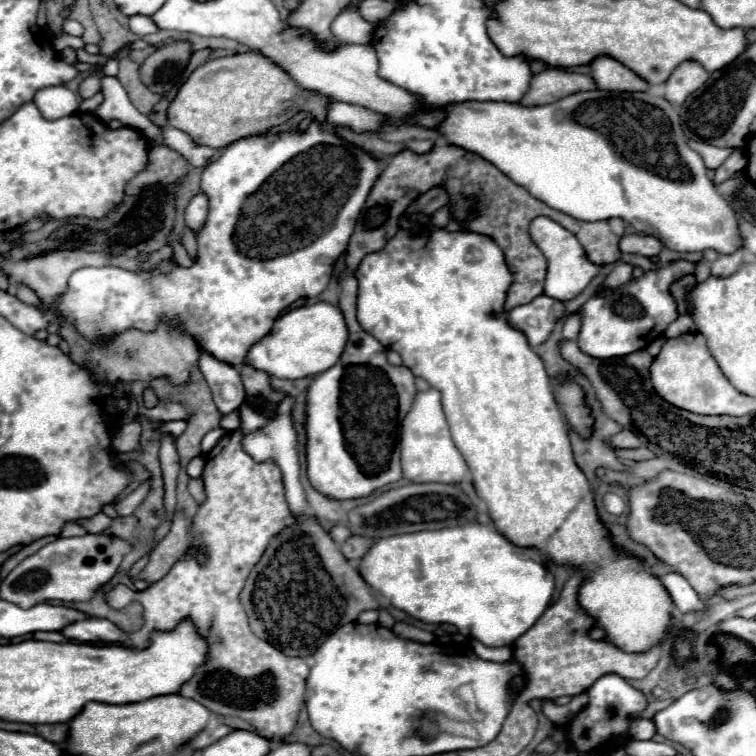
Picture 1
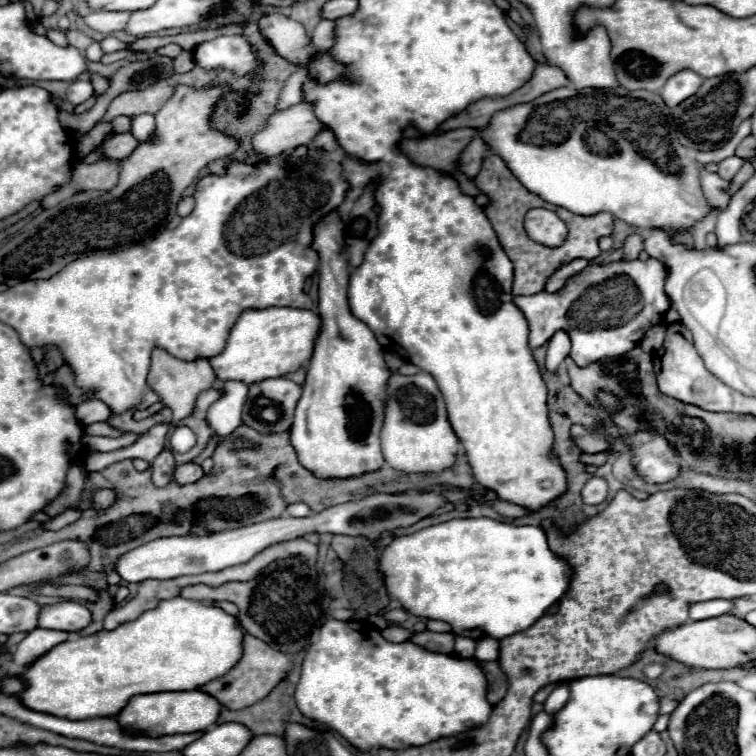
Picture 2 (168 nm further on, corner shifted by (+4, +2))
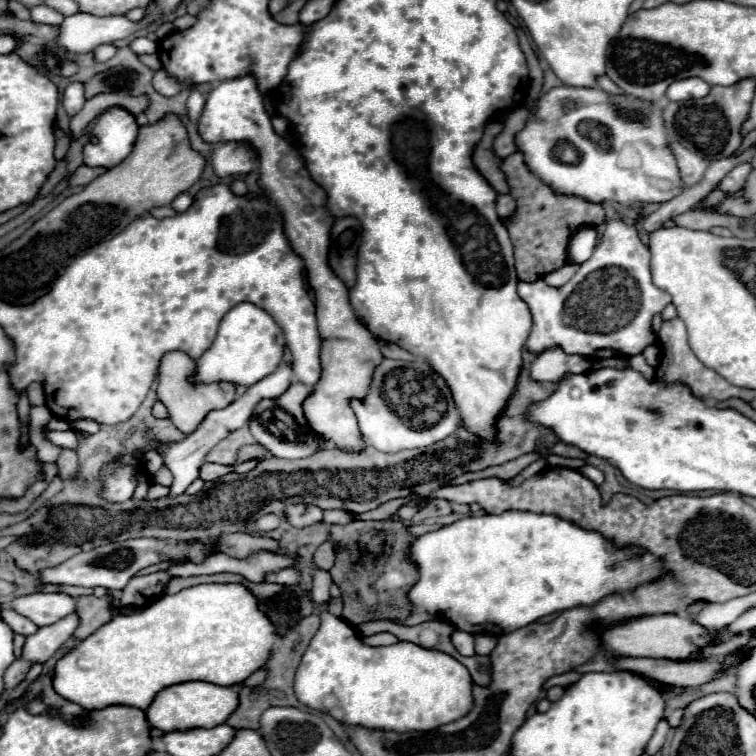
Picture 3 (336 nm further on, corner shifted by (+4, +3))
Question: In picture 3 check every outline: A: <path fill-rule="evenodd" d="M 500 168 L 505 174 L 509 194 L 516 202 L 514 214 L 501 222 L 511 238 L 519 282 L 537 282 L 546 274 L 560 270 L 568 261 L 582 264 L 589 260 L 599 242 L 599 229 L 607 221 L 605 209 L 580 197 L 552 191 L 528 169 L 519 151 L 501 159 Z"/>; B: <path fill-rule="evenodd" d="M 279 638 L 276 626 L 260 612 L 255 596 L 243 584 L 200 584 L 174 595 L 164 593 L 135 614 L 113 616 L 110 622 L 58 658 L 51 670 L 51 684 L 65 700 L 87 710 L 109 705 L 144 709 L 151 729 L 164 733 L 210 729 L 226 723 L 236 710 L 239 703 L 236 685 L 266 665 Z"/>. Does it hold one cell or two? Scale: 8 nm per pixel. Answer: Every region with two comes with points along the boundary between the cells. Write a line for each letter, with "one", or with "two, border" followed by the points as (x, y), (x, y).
A: two, border (598, 229), (595, 226), (581, 227), (569, 239), (567, 244), (567, 258), (569, 260)
B: two, border (235, 688), (198, 680), (173, 683), (164, 687), (151, 700), (145, 710)

